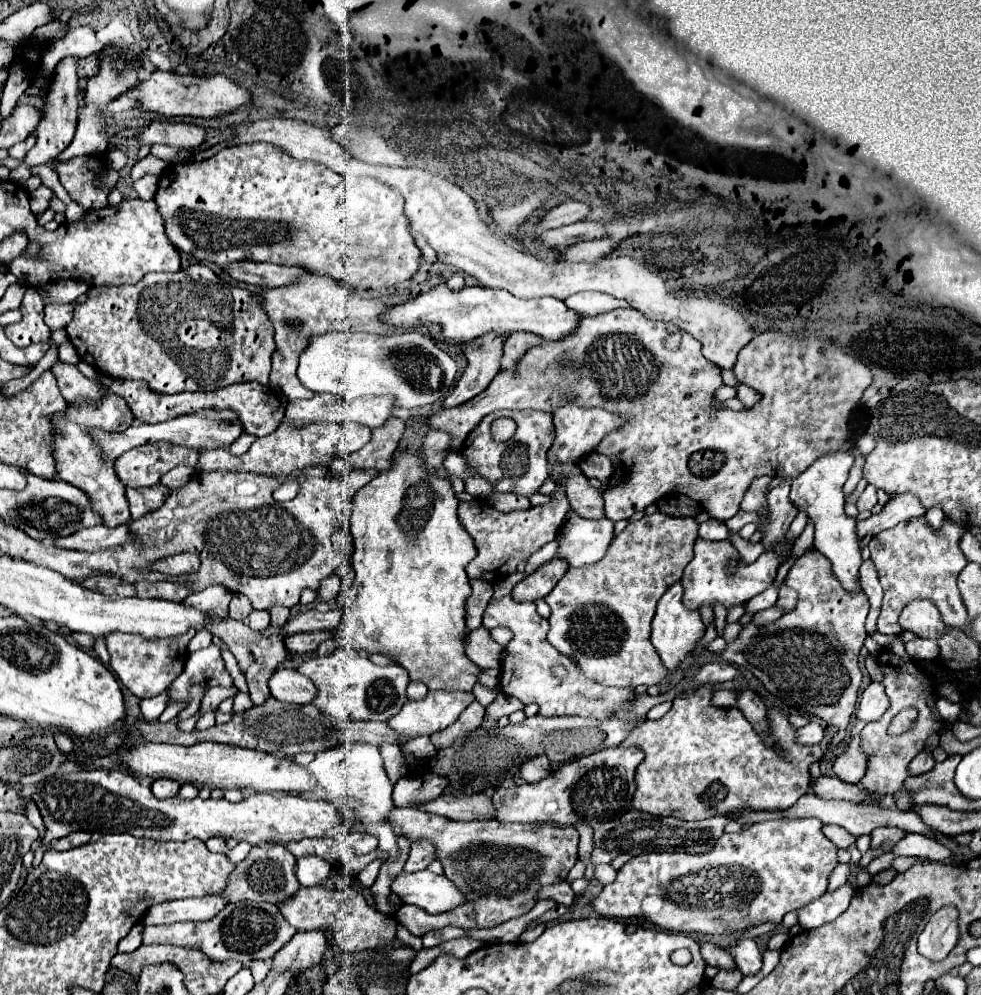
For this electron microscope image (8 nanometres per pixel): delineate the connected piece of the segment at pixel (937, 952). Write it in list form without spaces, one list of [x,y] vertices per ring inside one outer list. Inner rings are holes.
[[[942,907],[934,917],[930,917],[920,933],[918,953],[932,961],[940,961],[956,947],[958,935],[958,909]]]

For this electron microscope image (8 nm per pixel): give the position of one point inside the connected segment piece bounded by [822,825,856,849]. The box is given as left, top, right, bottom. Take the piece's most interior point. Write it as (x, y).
(840, 837)

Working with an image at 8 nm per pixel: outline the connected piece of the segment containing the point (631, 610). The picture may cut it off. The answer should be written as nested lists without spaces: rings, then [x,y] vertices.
[[[654,513],[654,515],[644,515],[640,521],[634,521],[630,523],[620,535],[616,535],[612,539],[612,545],[608,547],[606,555],[598,561],[598,563],[592,563],[588,565],[586,569],[568,569],[566,575],[558,581],[558,585],[544,597],[546,603],[550,605],[552,613],[550,613],[550,631],[548,631],[548,641],[562,653],[566,655],[568,659],[572,659],[576,665],[580,665],[582,673],[596,681],[596,683],[602,683],[602,685],[614,685],[614,687],[638,687],[638,685],[646,685],[646,687],[652,687],[652,685],[658,685],[666,675],[668,671],[664,671],[664,665],[660,663],[660,657],[654,649],[654,645],[650,643],[650,623],[652,623],[652,617],[654,617],[654,611],[656,611],[656,605],[658,605],[658,599],[666,593],[668,585],[676,583],[680,577],[682,577],[682,571],[684,567],[692,561],[694,557],[694,551],[692,551],[692,545],[698,537],[698,523],[694,517],[670,517],[666,513]]]

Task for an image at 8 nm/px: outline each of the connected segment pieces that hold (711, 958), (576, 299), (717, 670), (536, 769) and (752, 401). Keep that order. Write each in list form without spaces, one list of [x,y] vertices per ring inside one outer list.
[[[710,941],[700,943],[700,953],[702,953],[702,959],[704,959],[708,965],[716,965],[716,967],[720,967],[720,969],[730,969],[730,967],[734,965],[732,955],[730,955],[724,947],[720,947],[720,945],[716,945],[716,943],[710,943]]]
[[[576,293],[568,297],[564,303],[568,305],[568,309],[576,311],[582,317],[594,317],[594,315],[612,311],[616,307],[628,307],[624,301],[618,301],[604,293]]]
[[[706,663],[700,667],[696,679],[700,683],[722,683],[730,681],[738,675],[738,671],[730,663]]]
[[[534,757],[530,761],[526,761],[520,769],[520,777],[526,781],[526,783],[536,783],[536,781],[542,781],[544,777],[548,777],[552,773],[552,765],[546,757]]]
[[[738,385],[738,395],[736,397],[744,403],[744,407],[754,407],[760,399],[758,391],[752,389],[752,387],[746,387],[746,385]]]

